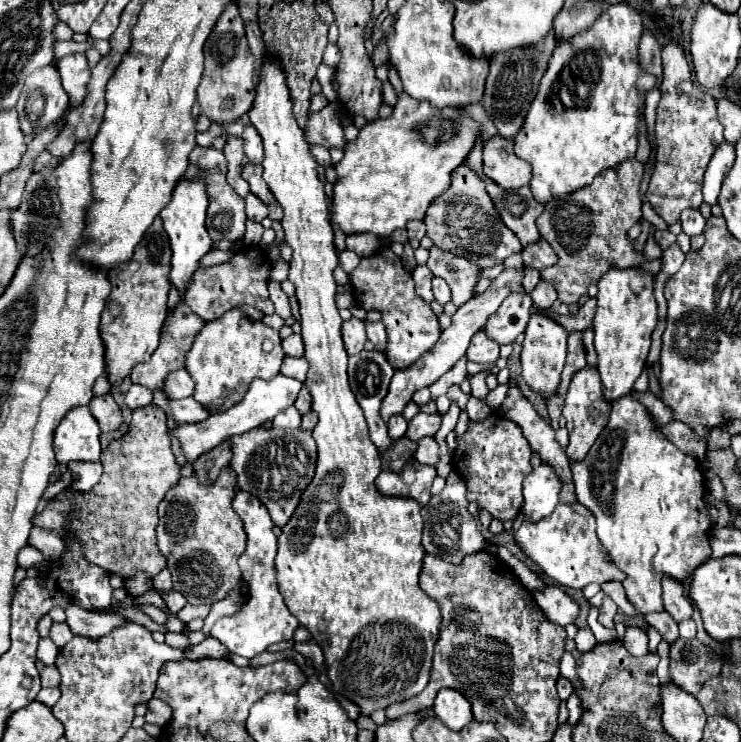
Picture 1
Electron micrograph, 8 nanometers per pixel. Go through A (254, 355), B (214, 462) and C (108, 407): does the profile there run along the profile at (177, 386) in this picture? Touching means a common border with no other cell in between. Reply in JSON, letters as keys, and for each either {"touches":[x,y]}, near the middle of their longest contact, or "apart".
{"A":{"touches":[191,379]},"B":"apart","C":"apart"}

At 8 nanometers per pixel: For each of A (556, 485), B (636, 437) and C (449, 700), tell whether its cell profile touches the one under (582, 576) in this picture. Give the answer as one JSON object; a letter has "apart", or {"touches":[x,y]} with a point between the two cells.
{"A":{"touches":[545,516]},"B":{"touches":[596,530]},"C":"apart"}

